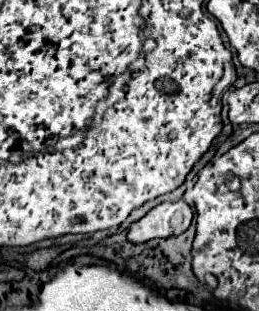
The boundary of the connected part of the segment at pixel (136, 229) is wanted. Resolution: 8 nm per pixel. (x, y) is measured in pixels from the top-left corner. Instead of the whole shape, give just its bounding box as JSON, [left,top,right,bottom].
[128,199,192,243]

